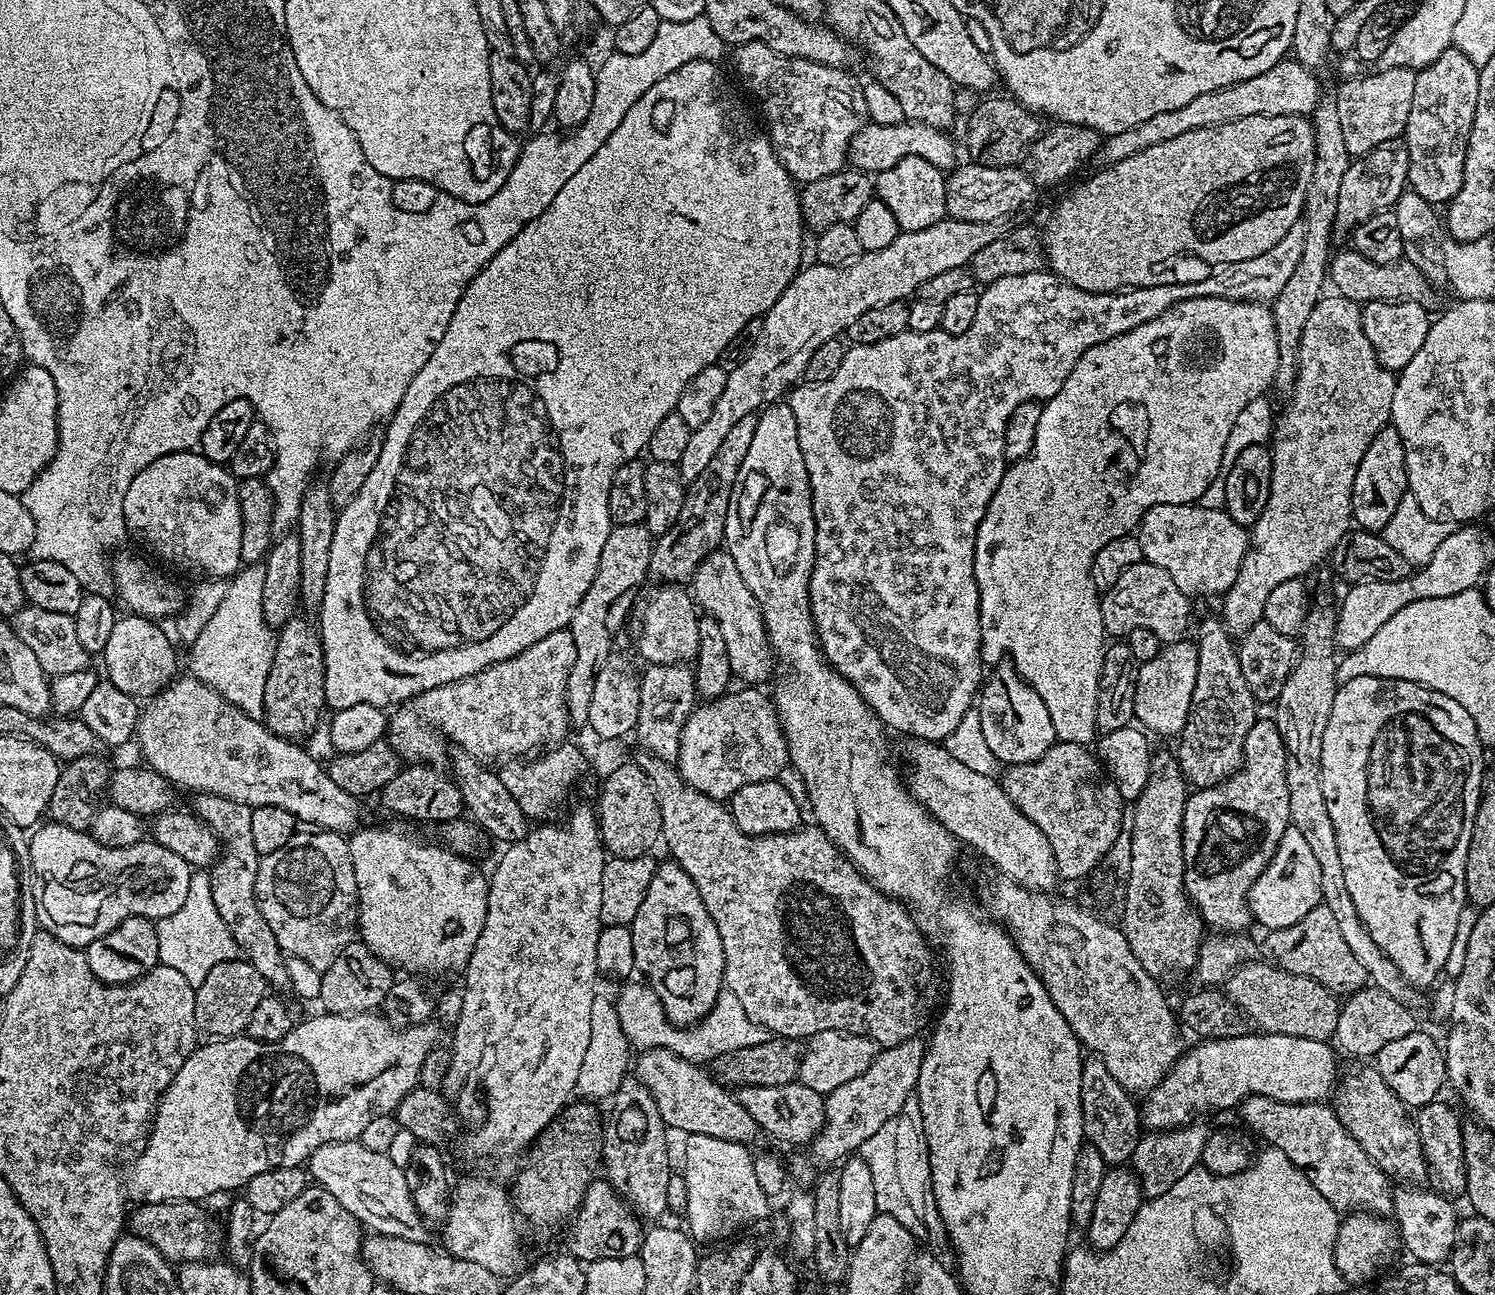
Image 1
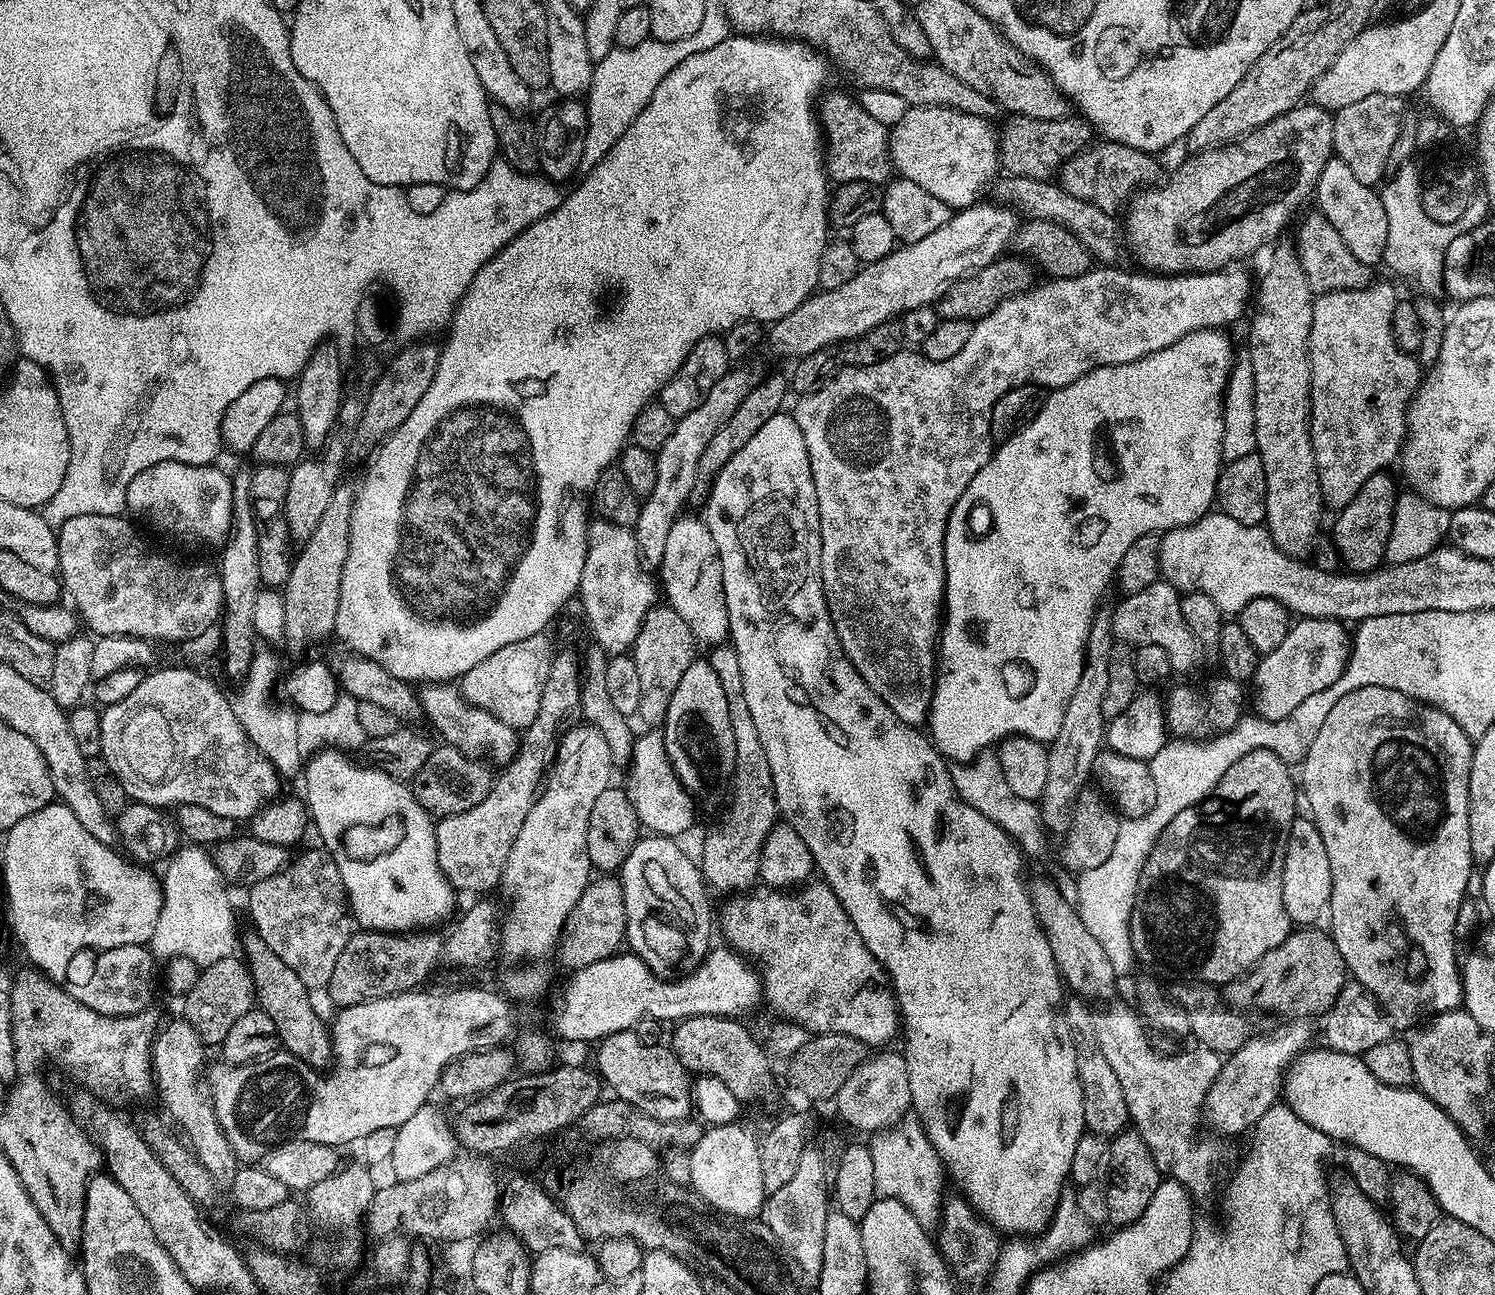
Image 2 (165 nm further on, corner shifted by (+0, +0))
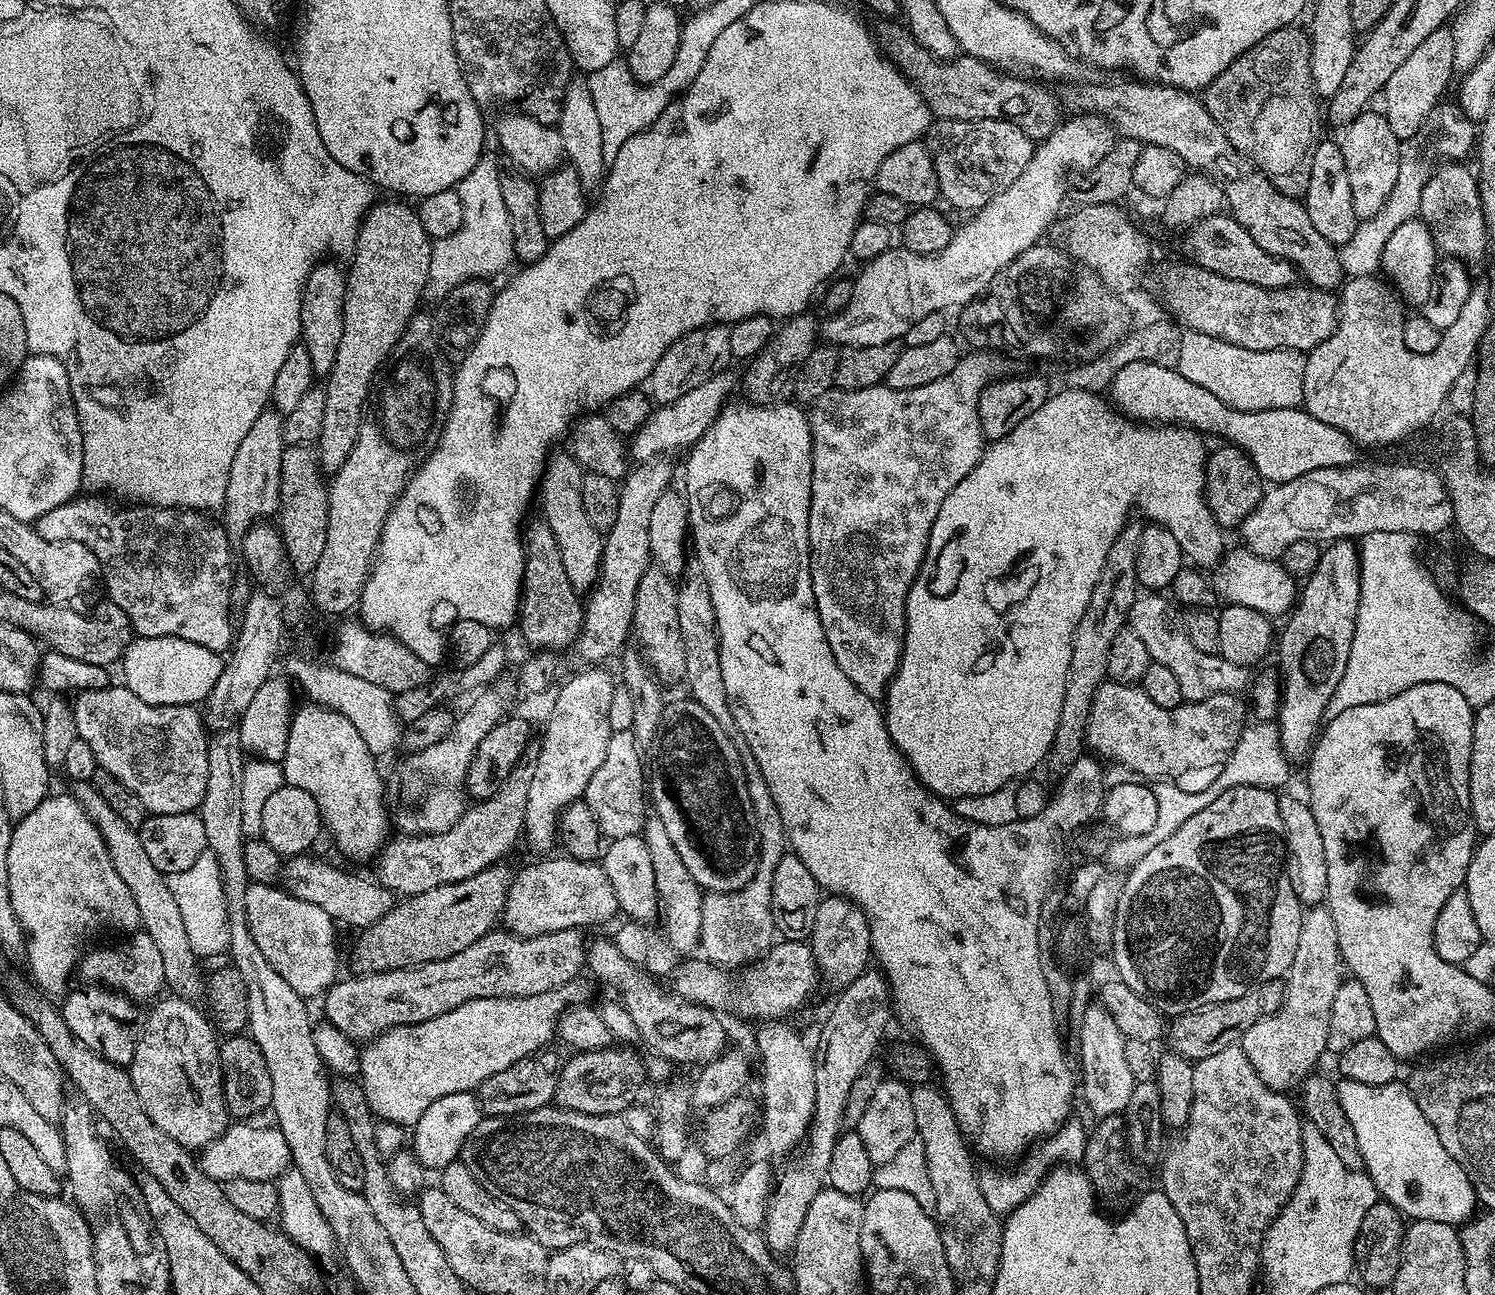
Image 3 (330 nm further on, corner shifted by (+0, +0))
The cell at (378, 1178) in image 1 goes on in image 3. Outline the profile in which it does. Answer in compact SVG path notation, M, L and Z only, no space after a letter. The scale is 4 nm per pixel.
M236 1122L225 1130L214 1142L210 1142L199 1153L200 1169L211 1180L221 1182L230 1178L258 1178L279 1181L292 1164L292 1151L279 1127L259 1128L256 1122Z

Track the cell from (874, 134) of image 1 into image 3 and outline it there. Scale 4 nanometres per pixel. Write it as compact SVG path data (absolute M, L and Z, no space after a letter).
M937 119L929 127L926 133L926 143L932 161L934 170L938 174L938 186L940 187L940 196L948 204L953 204L956 208L968 208L975 210L986 206L994 194L1002 194L1022 170L1026 170L1026 162L1030 162L1034 142L1018 126L1014 126L1005 120L942 120Z

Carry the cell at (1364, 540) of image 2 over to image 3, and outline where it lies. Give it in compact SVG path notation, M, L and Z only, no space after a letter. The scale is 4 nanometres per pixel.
M1331 541L1321 551L1318 566L1314 566L1314 574L1303 581L1298 601L1283 621L1284 629L1278 632L1278 672L1282 677L1278 735L1284 757L1290 762L1303 761L1311 753L1328 711L1330 698L1338 688L1338 682L1342 682L1342 674L1346 674L1359 601L1360 549L1357 541Z

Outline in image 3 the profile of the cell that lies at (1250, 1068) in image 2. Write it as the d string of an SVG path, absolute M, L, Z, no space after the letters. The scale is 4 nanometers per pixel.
M1324 906L1309 907L1302 918L1298 950L1294 950L1294 962L1286 977L1284 1005L1274 1014L1254 1022L1239 1042L1246 1058L1250 1058L1250 1066L1254 1066L1258 1078L1268 1088L1288 1094L1291 1088L1299 1089L1304 1079L1313 1075L1312 1067L1319 1062L1320 1055L1328 1052L1330 1005L1345 972L1331 912Z

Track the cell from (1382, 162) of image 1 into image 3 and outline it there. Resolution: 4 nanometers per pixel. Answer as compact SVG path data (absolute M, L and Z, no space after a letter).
M1443 26L1423 39L1415 47L1414 54L1410 54L1410 58L1391 74L1382 91L1382 99L1384 98L1382 115L1386 122L1390 122L1390 130L1394 130L1394 134L1401 142L1418 134L1422 122L1426 122L1426 118L1430 118L1437 104L1445 99L1444 91L1447 90L1455 72L1454 34L1451 27Z

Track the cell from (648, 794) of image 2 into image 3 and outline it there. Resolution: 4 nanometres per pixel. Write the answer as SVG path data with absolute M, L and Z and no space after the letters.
M629 730L613 732L610 746L606 746L606 758L602 766L594 770L590 786L586 786L583 799L590 806L600 827L601 837L609 841L635 836L644 827L646 811L646 764L640 761L641 745Z

